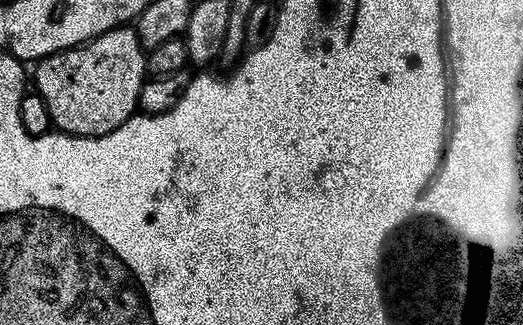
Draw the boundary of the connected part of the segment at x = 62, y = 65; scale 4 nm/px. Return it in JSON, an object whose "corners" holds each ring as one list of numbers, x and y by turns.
{"corners":[[121,26,95,36,87,44,64,48,35,65,36,91,50,110,53,125,69,136,105,136,122,126,138,112,138,94,146,79,146,50,140,45,135,27]]}

